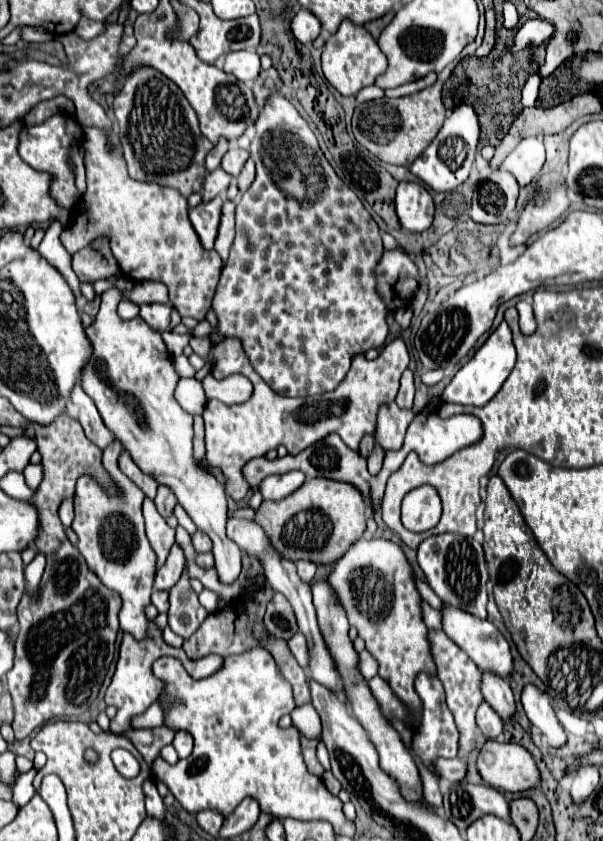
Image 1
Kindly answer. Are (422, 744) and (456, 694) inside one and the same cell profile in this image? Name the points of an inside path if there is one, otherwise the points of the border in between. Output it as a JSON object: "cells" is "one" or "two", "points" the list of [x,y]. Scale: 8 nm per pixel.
{"cells":"two","points":[[438,676],[445,690],[446,706],[453,714],[460,737],[458,740],[457,758]]}

